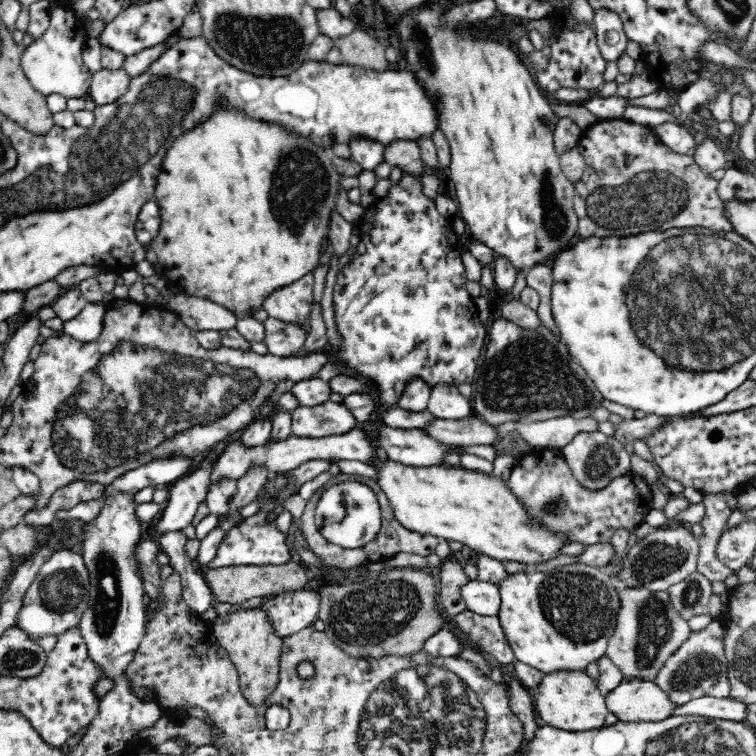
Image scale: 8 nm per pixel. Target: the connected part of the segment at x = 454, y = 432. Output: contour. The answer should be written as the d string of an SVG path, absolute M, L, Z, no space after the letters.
M473 415L462 420L434 419L422 429L434 440L453 446L492 445L498 434L492 424Z

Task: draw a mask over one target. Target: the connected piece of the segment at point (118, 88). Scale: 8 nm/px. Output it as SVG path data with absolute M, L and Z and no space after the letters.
M102 68L93 73L88 97L97 105L110 104L117 101L122 94L126 94L130 80L130 76L123 68L118 70Z

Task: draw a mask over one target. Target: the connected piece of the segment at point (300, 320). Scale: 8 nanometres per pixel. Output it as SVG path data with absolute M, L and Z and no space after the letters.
M308 272L291 285L273 290L263 301L261 308L269 317L283 322L306 326L312 305L314 273Z

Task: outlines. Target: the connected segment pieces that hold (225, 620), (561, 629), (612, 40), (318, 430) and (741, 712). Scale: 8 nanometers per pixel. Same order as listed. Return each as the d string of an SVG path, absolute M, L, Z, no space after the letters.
M261 606L239 608L224 616L217 616L213 622L213 634L218 644L226 649L236 667L241 683L241 692L249 704L262 707L270 694L276 690L280 680L280 655L283 638L274 633L274 625L268 613Z
M574 563L571 565L559 566L551 572L537 572L537 571L513 571L509 577L506 577L498 584L501 594L501 605L497 617L499 618L502 630L506 635L507 641L510 643L514 656L517 661L522 661L528 666L532 666L540 670L543 674L552 674L552 672L584 672L590 663L598 662L601 656L605 655L607 650L607 642L610 635L615 629L615 614L619 609L619 584L612 576L603 574L595 566L588 566L584 563Z
M608 9L595 10L593 17L597 43L606 62L617 60L626 50L626 31L616 13Z
M326 401L314 406L299 405L289 411L292 434L299 437L322 438L346 434L356 426L356 418L343 403Z
M696 698L686 704L678 705L675 716L698 716L704 719L722 719L744 722L748 705L732 698Z

